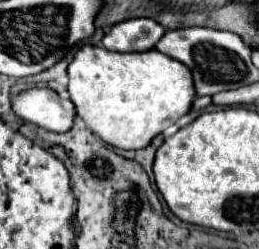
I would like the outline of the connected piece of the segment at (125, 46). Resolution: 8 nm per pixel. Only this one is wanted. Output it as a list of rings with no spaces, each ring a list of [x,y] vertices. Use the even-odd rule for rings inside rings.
[[[130,19],[130,21],[122,21],[118,25],[112,25],[106,31],[102,45],[110,51],[122,51],[122,53],[150,51],[162,39],[162,33],[166,33],[166,29],[162,25],[158,25],[156,21]]]

